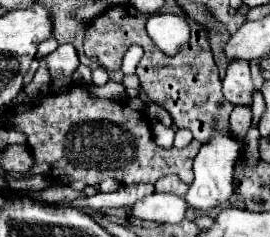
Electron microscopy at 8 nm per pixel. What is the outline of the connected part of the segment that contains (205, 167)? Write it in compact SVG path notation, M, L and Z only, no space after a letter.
M218 129L214 131L214 135L200 147L200 151L194 159L194 181L184 197L188 201L188 205L212 215L214 207L222 205L224 201L228 201L232 197L232 161L236 161L236 157L240 157L242 147L244 145L238 143L236 139L232 139L230 135L224 135Z

